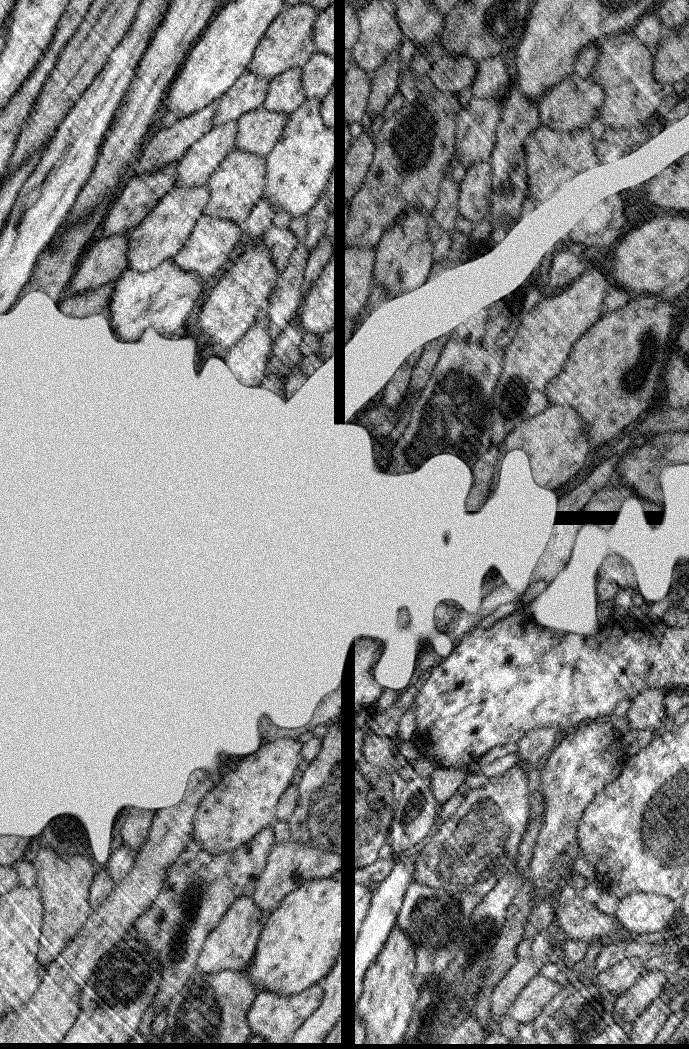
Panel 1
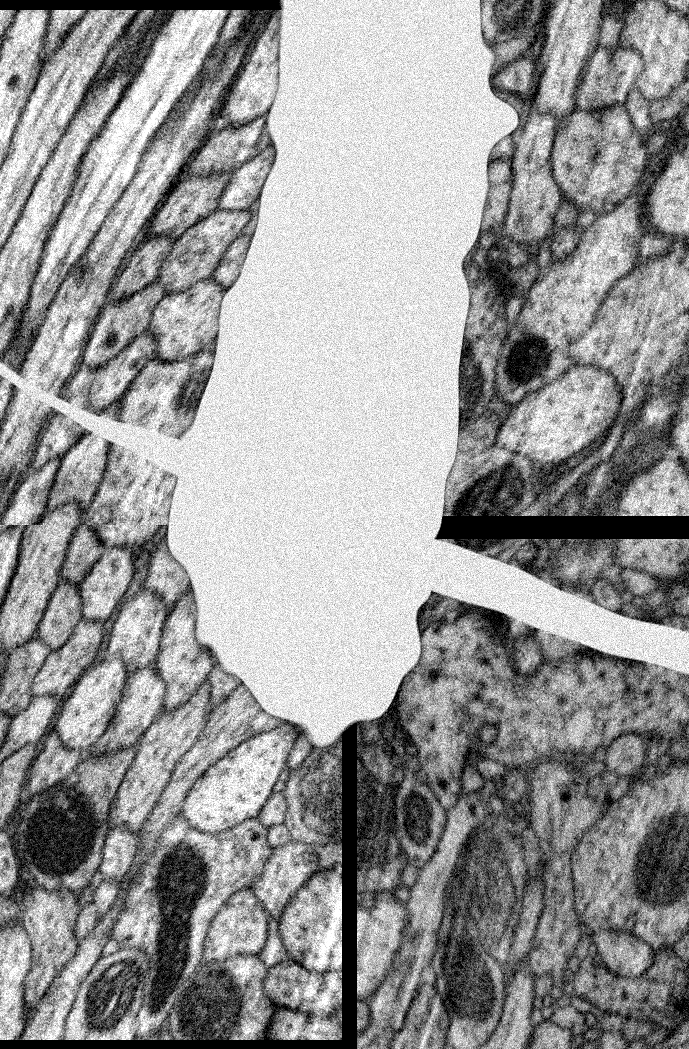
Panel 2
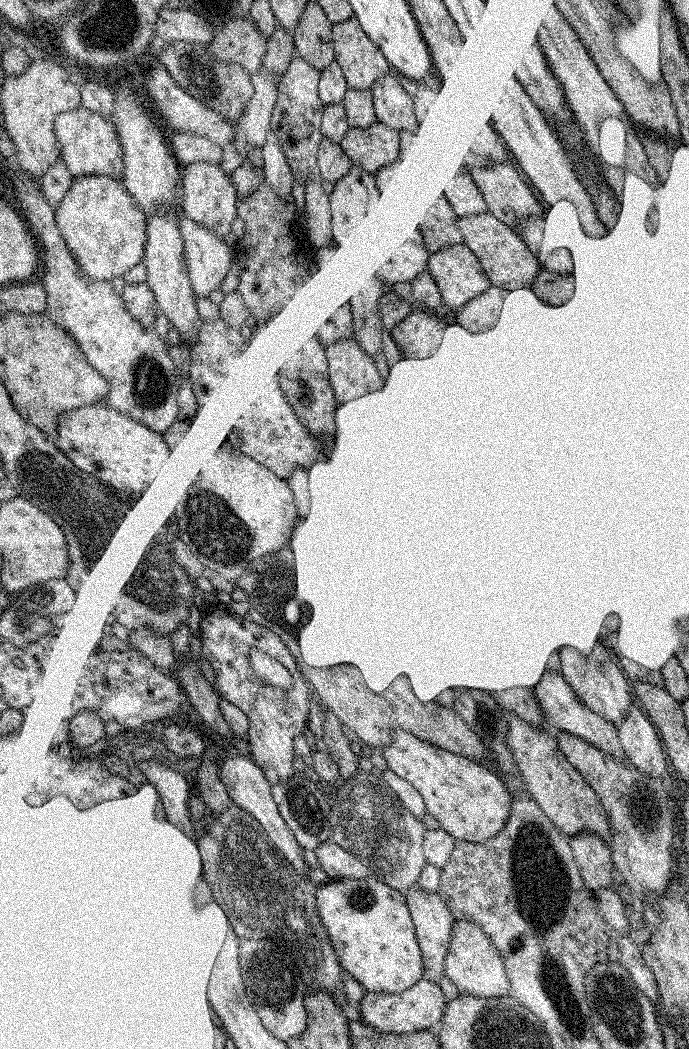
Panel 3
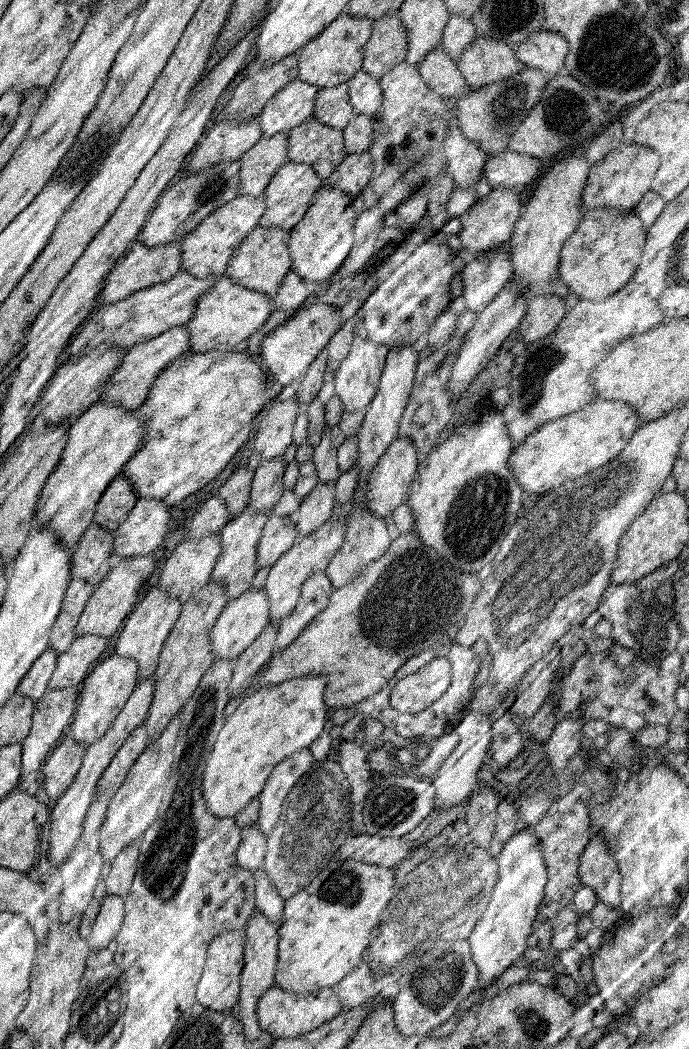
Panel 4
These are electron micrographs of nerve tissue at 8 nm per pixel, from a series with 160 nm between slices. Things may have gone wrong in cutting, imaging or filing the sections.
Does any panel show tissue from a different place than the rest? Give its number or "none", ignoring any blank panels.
none

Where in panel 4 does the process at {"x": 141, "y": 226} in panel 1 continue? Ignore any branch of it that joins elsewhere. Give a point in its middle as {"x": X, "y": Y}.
{"x": 205, "y": 252}

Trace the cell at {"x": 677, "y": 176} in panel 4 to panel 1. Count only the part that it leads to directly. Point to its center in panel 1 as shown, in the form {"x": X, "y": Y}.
{"x": 632, "y": 96}

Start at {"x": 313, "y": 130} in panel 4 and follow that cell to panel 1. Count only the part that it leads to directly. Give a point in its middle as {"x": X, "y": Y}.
{"x": 258, "y": 131}

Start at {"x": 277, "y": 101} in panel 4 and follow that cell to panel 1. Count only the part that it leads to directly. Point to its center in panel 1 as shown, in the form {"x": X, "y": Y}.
{"x": 249, "y": 93}

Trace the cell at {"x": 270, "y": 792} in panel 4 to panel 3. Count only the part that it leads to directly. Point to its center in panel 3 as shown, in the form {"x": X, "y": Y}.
{"x": 412, "y": 799}

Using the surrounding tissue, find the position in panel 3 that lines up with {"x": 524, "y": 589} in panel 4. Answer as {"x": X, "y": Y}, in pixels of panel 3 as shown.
{"x": 166, "y": 586}

